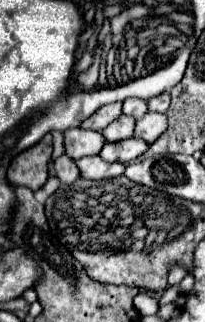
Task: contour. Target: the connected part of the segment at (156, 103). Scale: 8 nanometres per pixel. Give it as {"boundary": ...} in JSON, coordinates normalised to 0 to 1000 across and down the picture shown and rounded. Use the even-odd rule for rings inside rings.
{"boundary":[[[790,289],[790,295],[741,301],[722,314],[722,339],[732,345],[761,345],[761,351],[810,351],[820,345],[820,326],[829,326],[829,289]]]}

